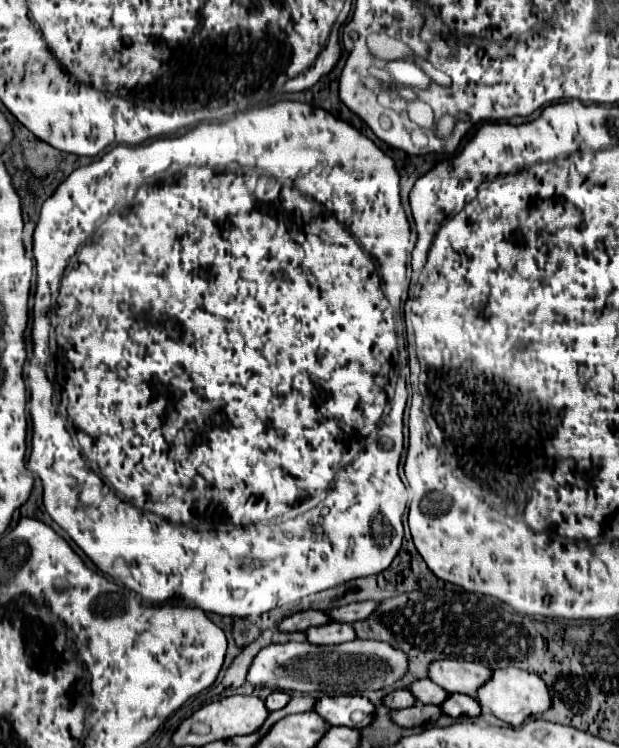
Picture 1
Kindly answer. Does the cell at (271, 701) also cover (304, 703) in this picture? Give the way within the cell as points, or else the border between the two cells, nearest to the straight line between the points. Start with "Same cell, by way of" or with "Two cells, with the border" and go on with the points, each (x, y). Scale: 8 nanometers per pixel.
Two cells, with the border (272, 712), (285, 708), (290, 703), (292, 694)

